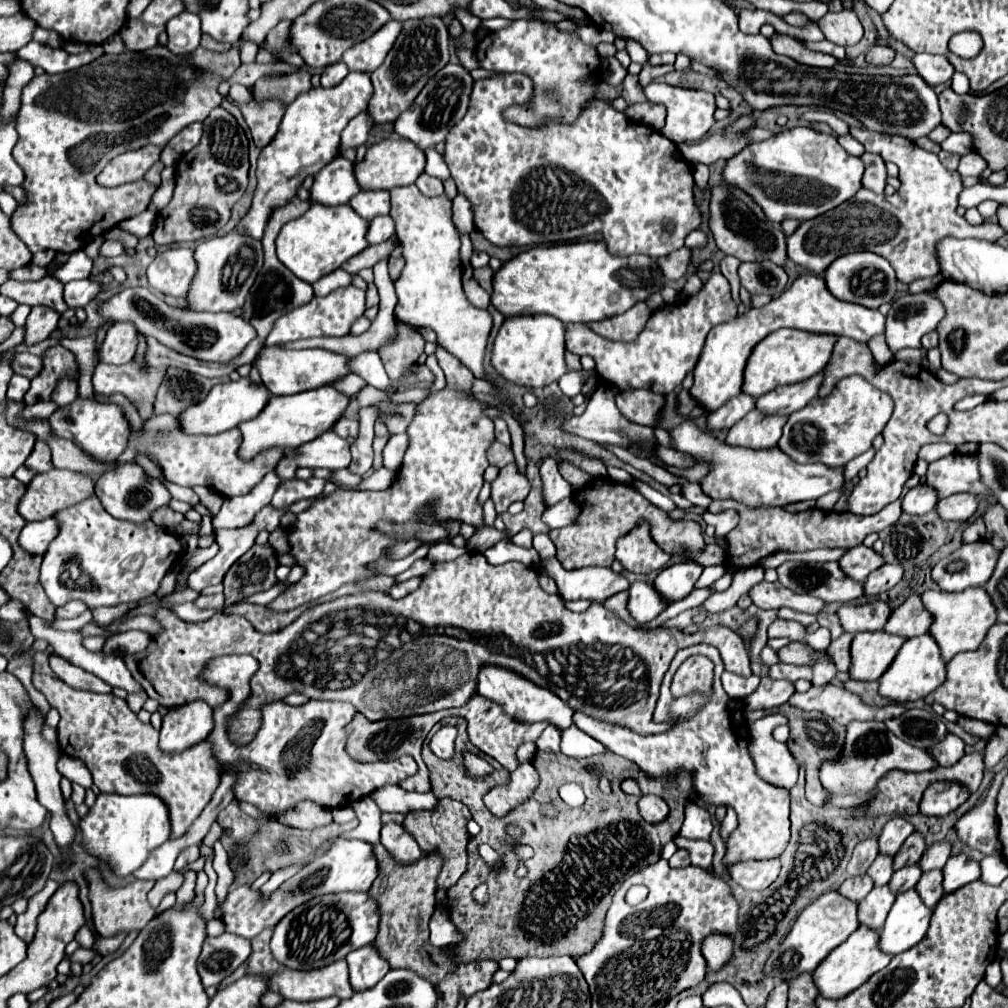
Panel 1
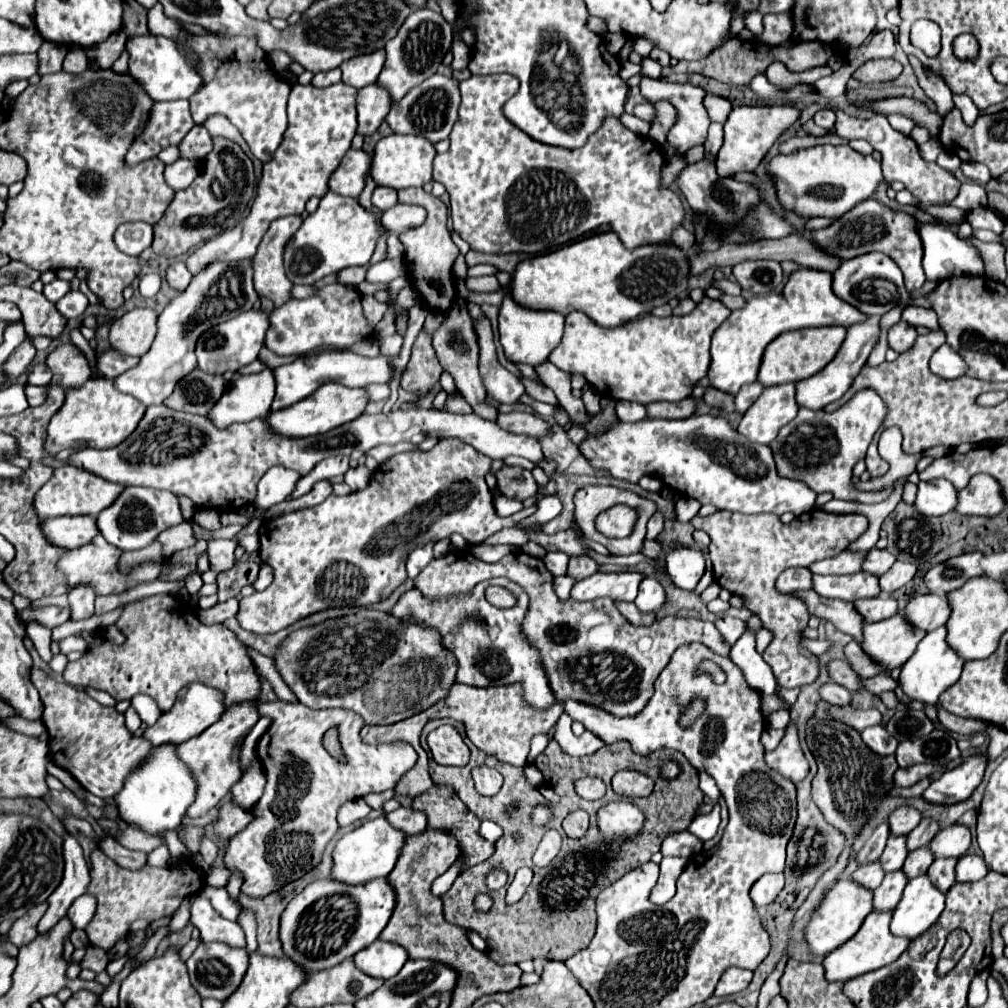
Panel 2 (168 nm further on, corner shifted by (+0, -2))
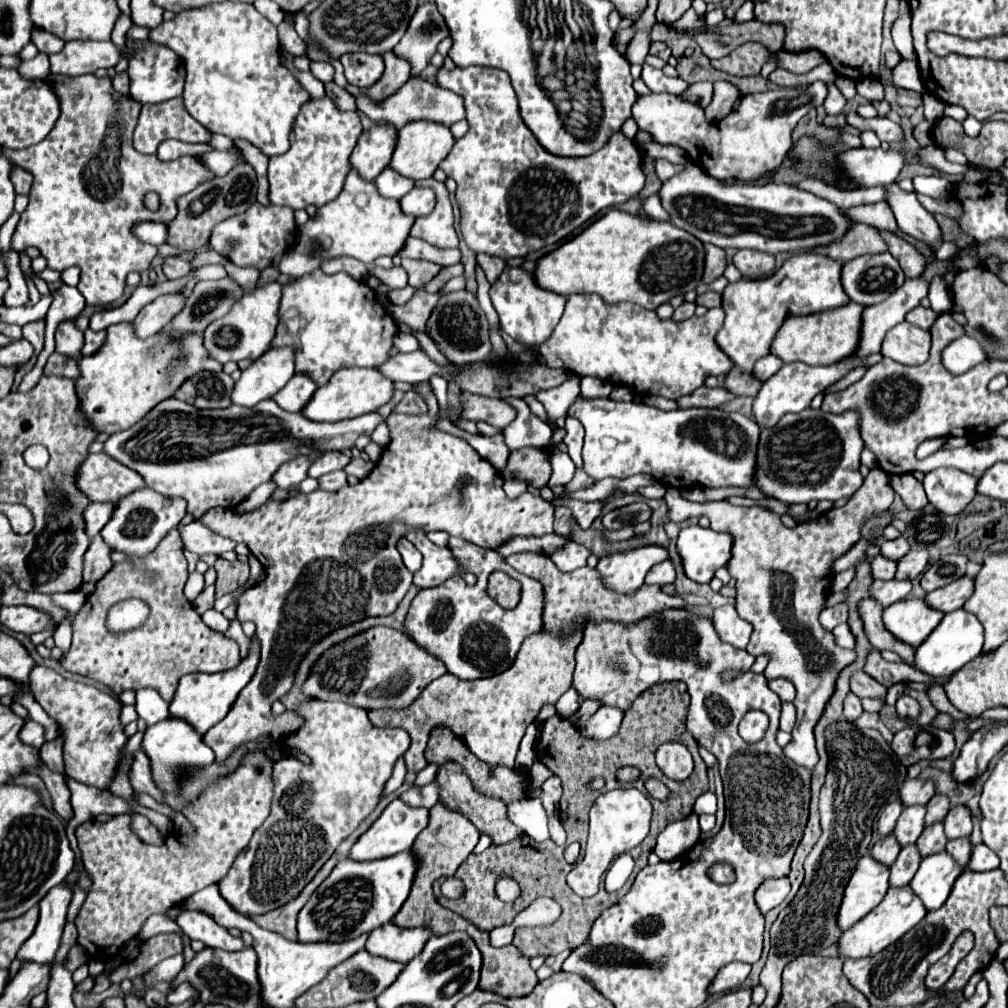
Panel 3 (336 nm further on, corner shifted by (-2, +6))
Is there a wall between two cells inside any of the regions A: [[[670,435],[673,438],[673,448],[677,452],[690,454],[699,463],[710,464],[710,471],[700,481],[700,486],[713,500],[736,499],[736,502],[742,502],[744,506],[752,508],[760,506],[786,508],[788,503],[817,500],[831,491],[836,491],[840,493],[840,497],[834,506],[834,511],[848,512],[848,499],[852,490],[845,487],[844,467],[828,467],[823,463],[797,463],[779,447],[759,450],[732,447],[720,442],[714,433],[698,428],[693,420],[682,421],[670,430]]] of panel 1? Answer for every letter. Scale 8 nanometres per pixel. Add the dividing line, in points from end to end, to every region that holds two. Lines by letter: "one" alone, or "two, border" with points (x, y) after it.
A: one

